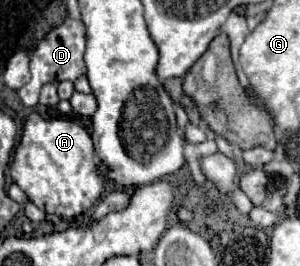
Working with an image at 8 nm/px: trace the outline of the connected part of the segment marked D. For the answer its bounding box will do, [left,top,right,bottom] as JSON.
[19,20,85,106]

